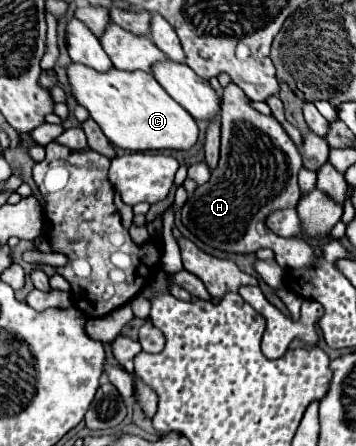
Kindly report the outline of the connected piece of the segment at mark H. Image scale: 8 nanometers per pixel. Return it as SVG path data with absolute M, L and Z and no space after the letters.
M228 83L222 91L222 151L220 151L220 163L218 169L212 173L210 181L206 185L200 185L194 195L186 201L182 219L186 227L206 245L226 251L226 253L256 253L258 249L272 249L276 253L276 263L282 269L306 269L316 263L314 247L308 245L302 237L280 237L272 233L266 227L266 217L276 209L294 209L300 201L300 189L298 189L298 173L304 167L300 151L292 143L292 139L286 135L284 127L268 115L262 115L252 107L252 101L248 95L236 85Z

